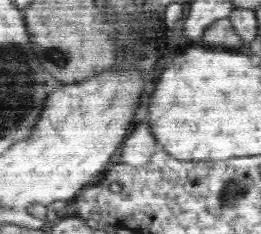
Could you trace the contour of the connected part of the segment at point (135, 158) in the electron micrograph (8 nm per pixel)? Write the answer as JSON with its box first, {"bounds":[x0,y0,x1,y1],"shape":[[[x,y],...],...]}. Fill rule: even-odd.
{"bounds":[121,120,162,167],"shape":[[[143,120],[134,125],[122,144],[121,161],[133,167],[145,165],[151,156],[162,147],[152,134],[150,125]]]}

